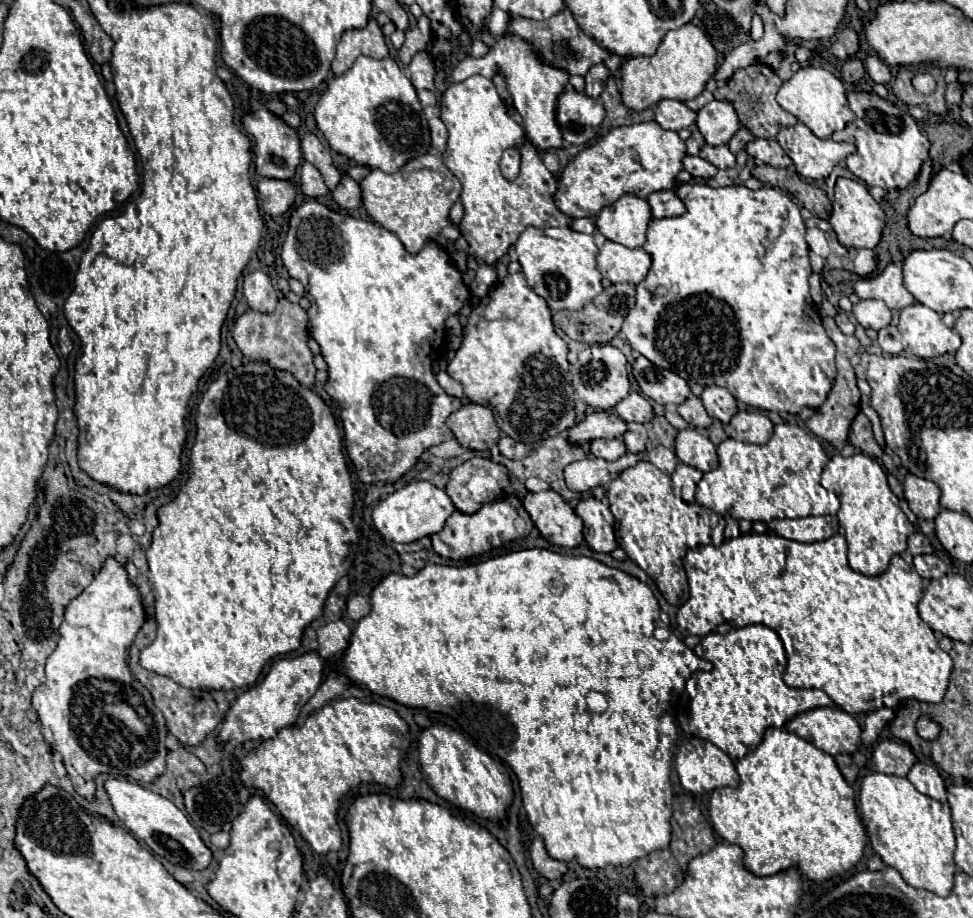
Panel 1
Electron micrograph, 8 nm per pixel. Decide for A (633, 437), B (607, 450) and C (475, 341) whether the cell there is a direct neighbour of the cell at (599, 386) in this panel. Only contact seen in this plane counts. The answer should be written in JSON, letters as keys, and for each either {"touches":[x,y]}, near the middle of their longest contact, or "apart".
{"A":"apart","B":"apart","C":{"touches":[570,379]}}

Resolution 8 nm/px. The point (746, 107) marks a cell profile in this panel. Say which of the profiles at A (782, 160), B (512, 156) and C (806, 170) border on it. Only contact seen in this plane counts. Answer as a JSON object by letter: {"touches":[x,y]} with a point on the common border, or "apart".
{"A":{"touches":[764,138]},"B":"apart","C":{"touches":[783,127]}}

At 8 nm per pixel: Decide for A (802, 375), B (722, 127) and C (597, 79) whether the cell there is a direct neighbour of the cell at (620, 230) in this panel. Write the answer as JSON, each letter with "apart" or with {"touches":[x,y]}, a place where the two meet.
{"A":{"touches":[646,232]},"B":"apart","C":"apart"}

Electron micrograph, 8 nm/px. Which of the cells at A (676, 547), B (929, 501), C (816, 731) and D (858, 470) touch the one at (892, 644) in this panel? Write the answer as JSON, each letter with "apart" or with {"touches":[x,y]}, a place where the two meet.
{"A":{"touches":[687,580]},"B":"apart","C":{"touches":[844,710]},"D":{"touches":[861,572]}}

